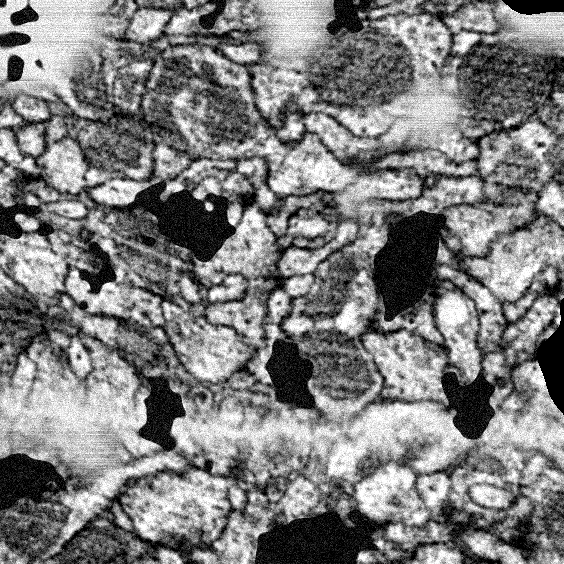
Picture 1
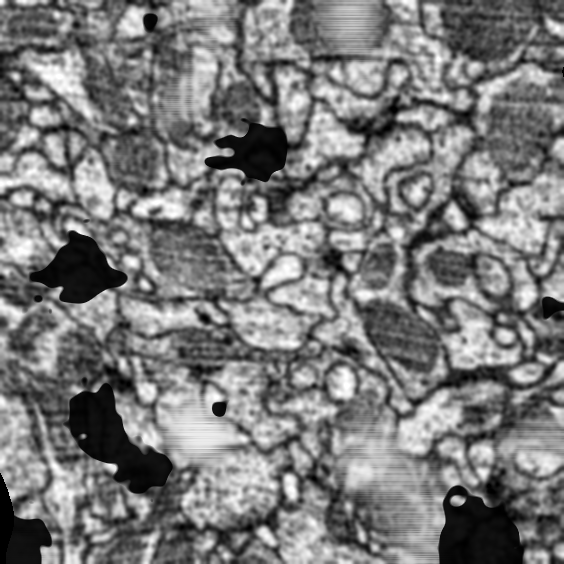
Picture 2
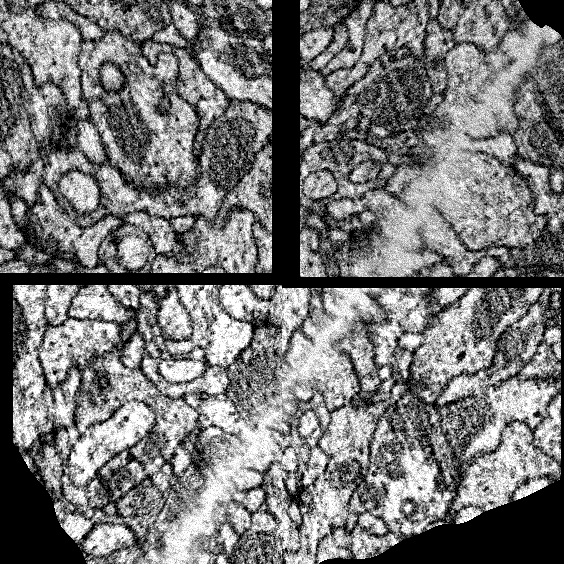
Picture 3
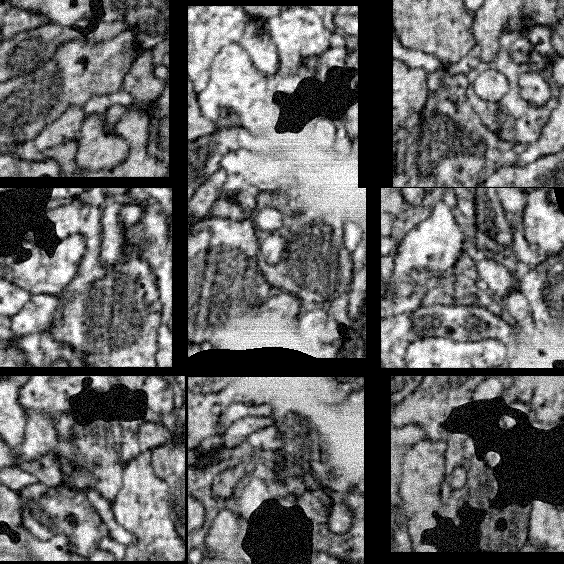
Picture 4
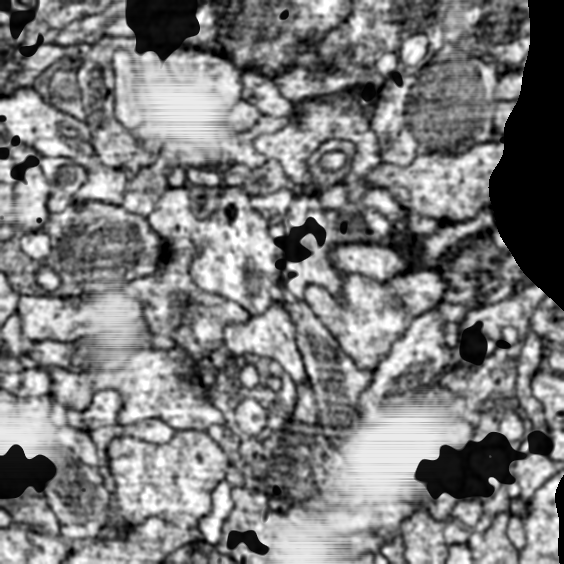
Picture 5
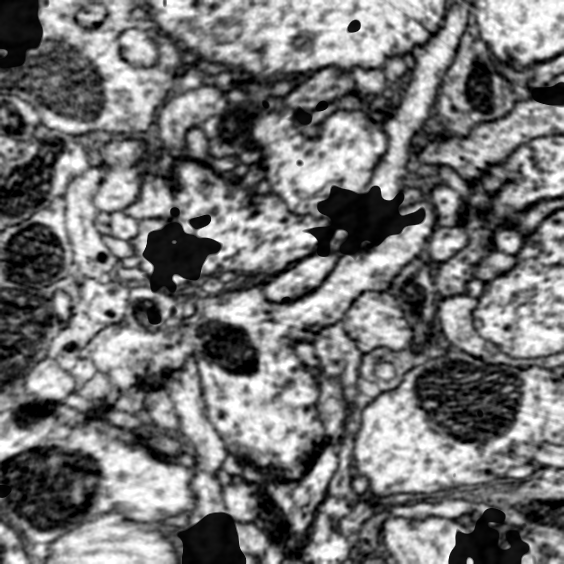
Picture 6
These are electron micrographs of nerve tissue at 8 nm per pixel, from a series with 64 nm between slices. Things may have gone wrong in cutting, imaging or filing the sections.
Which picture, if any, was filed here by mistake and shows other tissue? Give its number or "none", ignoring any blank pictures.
6

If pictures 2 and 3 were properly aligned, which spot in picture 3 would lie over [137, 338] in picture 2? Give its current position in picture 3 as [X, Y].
[361, 377]

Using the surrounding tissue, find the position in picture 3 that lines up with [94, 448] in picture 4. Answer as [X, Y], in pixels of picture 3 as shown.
[118, 92]

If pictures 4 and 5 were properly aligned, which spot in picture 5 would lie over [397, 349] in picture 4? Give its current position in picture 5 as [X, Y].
[126, 138]

